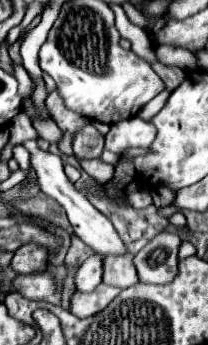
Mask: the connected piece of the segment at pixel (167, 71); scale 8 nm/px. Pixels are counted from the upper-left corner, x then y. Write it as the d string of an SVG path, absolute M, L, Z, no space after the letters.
M161 62L153 64L153 70L159 74L159 78L165 82L165 90L175 90L181 82L183 82L183 70L179 70L177 66L167 66Z

